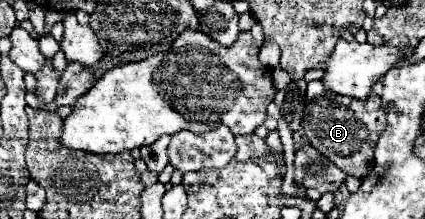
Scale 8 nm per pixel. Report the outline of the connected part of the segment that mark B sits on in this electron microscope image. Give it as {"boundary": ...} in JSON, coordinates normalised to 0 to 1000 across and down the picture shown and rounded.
{"boundary":[[[727,374],[718,539],[708,584],[732,667],[769,712],[788,758],[835,813],[859,813],[859,795],[873,776],[882,648],[906,584],[896,447],[887,429],[873,429],[864,457],[831,457],[821,438],[798,438],[765,411],[755,374]]]}

